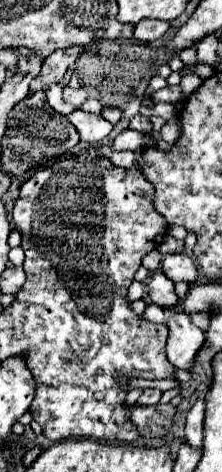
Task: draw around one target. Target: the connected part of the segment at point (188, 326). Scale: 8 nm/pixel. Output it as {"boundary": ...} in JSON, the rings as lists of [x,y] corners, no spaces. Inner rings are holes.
{"boundary":[[[174,312],[168,318],[168,344],[166,356],[176,368],[192,368],[194,356],[206,340],[206,334],[192,324],[192,316],[184,312]]]}

